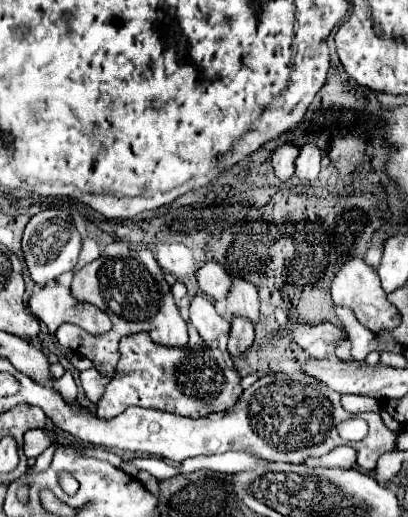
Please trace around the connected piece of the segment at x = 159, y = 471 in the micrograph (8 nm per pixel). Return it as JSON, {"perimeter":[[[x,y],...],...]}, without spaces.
{"perimeter":[[[148,456],[143,458],[134,458],[130,461],[139,471],[144,470],[155,476],[159,480],[172,478],[181,473],[184,466],[176,468],[166,464],[163,459]]]}

